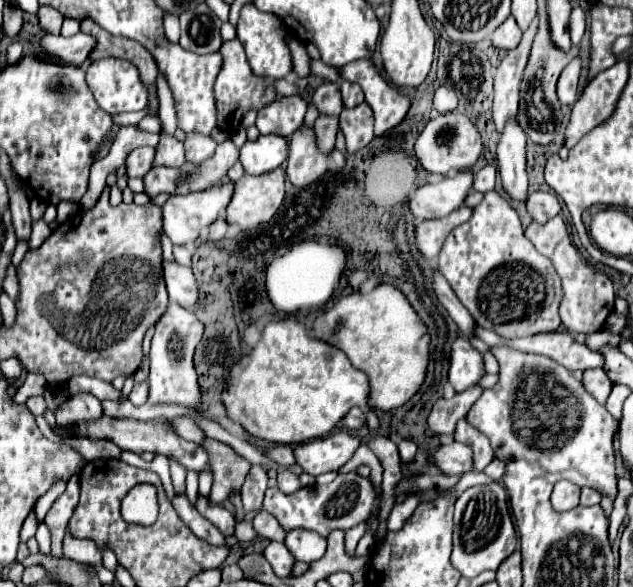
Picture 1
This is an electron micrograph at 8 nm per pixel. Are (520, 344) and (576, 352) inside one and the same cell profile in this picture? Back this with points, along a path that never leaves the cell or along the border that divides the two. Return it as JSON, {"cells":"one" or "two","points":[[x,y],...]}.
{"cells":"one","points":[[549,344]]}

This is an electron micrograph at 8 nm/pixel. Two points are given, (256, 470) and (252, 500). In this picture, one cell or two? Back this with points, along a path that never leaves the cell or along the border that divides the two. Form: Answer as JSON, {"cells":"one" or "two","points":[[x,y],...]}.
{"cells":"one","points":[[248,485]]}

